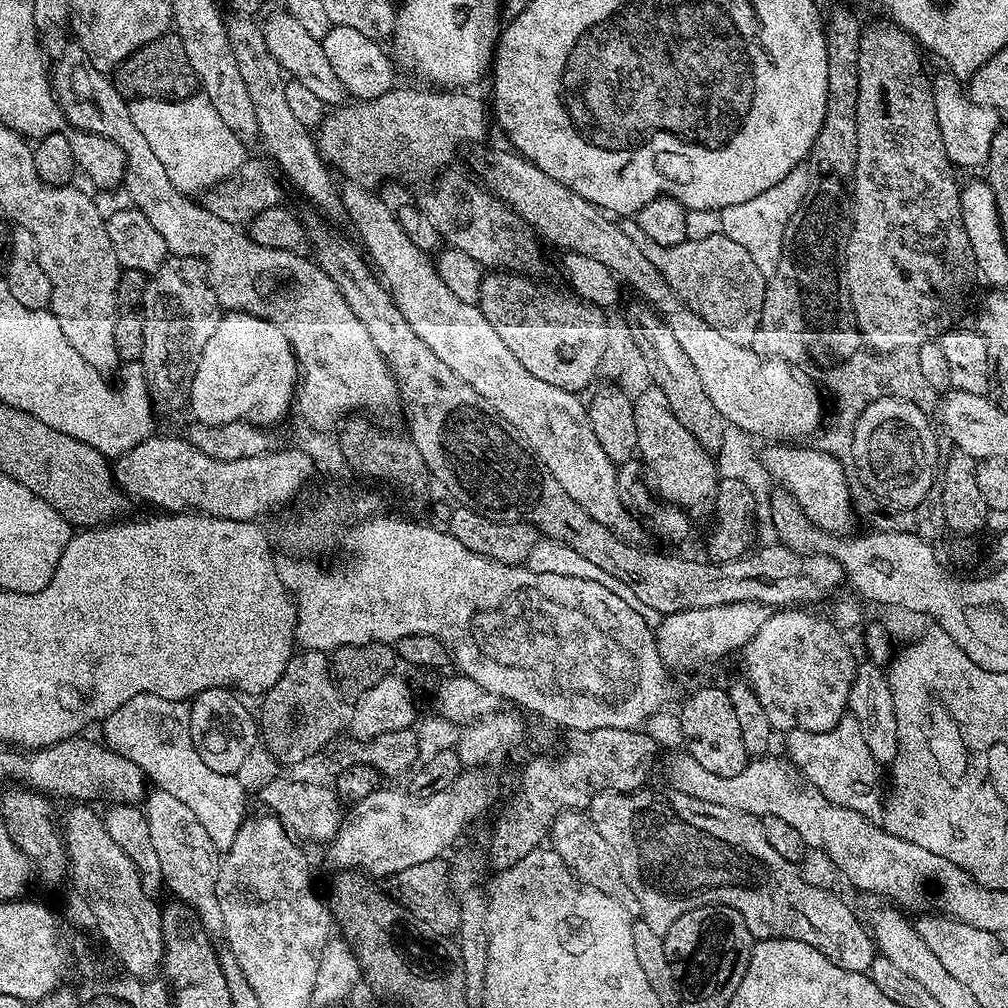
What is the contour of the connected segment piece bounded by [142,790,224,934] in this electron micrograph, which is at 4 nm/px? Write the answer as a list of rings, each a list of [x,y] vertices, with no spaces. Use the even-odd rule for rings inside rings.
[[[159,790],[149,791],[142,807],[150,830],[150,842],[154,842],[154,852],[158,854],[160,875],[166,888],[176,895],[173,897],[179,903],[188,904],[196,911],[196,919],[209,934],[223,933],[222,911],[215,893],[222,861],[221,849],[210,842],[206,826],[198,822],[190,806],[178,802],[174,794]]]

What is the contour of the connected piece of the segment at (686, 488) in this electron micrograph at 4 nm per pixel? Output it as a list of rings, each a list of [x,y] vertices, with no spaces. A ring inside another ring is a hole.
[[[645,386],[640,393],[635,393],[632,405],[634,406],[634,426],[638,430],[638,456],[646,469],[647,475],[653,476],[650,484],[655,495],[669,500],[684,510],[700,508],[704,503],[711,501],[716,494],[718,483],[717,461],[713,453],[707,452],[674,418],[674,410],[670,410],[669,399],[662,394],[660,388]]]

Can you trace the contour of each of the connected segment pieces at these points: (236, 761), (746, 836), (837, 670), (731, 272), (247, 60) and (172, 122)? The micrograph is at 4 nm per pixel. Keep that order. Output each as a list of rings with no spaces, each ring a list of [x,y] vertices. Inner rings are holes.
[[[211,688],[209,692],[202,692],[191,701],[192,730],[196,738],[196,746],[201,753],[216,752],[214,767],[218,774],[233,775],[248,760],[252,752],[252,743],[258,740],[258,724],[248,713],[237,693],[222,688]]]
[[[645,786],[635,792],[613,792],[611,790],[597,792],[590,805],[590,815],[596,824],[598,834],[602,834],[602,838],[606,838],[606,846],[610,846],[610,850],[614,850],[614,854],[618,858],[618,866],[622,866],[622,878],[626,878],[626,886],[630,886],[630,890],[634,894],[639,919],[644,920],[651,930],[654,930],[654,933],[664,937],[670,930],[670,926],[674,926],[674,922],[678,918],[682,918],[682,914],[695,908],[704,908],[708,904],[714,904],[722,908],[738,910],[738,914],[742,914],[746,926],[750,926],[750,934],[756,940],[806,942],[806,946],[814,946],[814,950],[826,954],[826,958],[830,958],[830,962],[842,966],[842,970],[867,973],[872,961],[878,955],[869,929],[865,925],[864,928],[860,925],[859,918],[847,908],[848,904],[838,895],[828,892],[826,889],[820,889],[818,886],[810,886],[809,883],[803,881],[799,867],[793,861],[782,858],[782,854],[778,854],[778,850],[774,850],[774,846],[770,846],[770,842],[766,842],[764,821],[761,817],[742,814],[742,810],[730,810],[726,806],[714,806],[714,802],[698,802],[698,798],[690,798],[675,790],[651,792],[650,789],[651,787]]]
[[[776,610],[769,615],[767,622],[762,626],[762,630],[758,630],[758,634],[754,634],[751,642],[742,650],[744,656],[744,668],[748,671],[746,680],[751,685],[753,691],[756,692],[757,700],[762,704],[762,710],[765,716],[769,718],[773,729],[791,730],[801,728],[802,730],[810,730],[811,732],[828,732],[832,727],[843,718],[848,712],[848,699],[850,698],[850,686],[856,677],[856,669],[858,660],[852,657],[852,652],[848,649],[848,644],[843,640],[841,629],[837,627],[831,619],[823,620],[820,616],[815,616],[812,610]]]
[[[635,222],[623,225],[624,233],[634,242],[638,242],[638,250],[658,266],[662,278],[666,278],[673,292],[692,308],[711,328],[718,330],[722,338],[730,338],[730,342],[748,346],[757,339],[764,305],[764,289],[766,278],[758,266],[754,266],[754,258],[746,254],[738,242],[730,242],[723,234],[697,240],[683,240],[678,246],[658,246],[658,242],[650,242],[646,234]]]
[[[236,14],[231,17],[230,27],[228,29],[228,37],[230,38],[230,50],[234,50],[234,59],[238,62],[238,70],[242,73],[242,82],[246,82],[246,90],[250,93],[250,102],[254,102],[254,114],[258,118],[258,130],[260,131],[259,139],[264,140],[264,144],[268,147],[270,155],[276,159],[275,167],[281,173],[285,172],[286,175],[292,179],[292,184],[319,210],[329,221],[337,222],[336,220],[344,220],[346,213],[344,211],[344,204],[340,200],[340,192],[332,186],[332,178],[329,167],[323,156],[320,155],[316,141],[310,135],[308,137],[309,129],[302,123],[294,118],[293,112],[289,109],[289,103],[286,102],[285,81],[286,73],[282,65],[276,61],[274,54],[270,54],[270,50],[266,50],[266,40],[264,38],[263,27],[256,26],[252,28],[252,24],[247,15]]]
[[[195,94],[185,100],[133,99],[128,105],[130,118],[134,118],[134,126],[150,142],[154,155],[161,160],[166,170],[166,178],[178,186],[185,194],[203,194],[209,188],[220,184],[239,173],[246,159],[245,141],[236,136],[226,122],[218,115],[218,110],[202,94]]]

